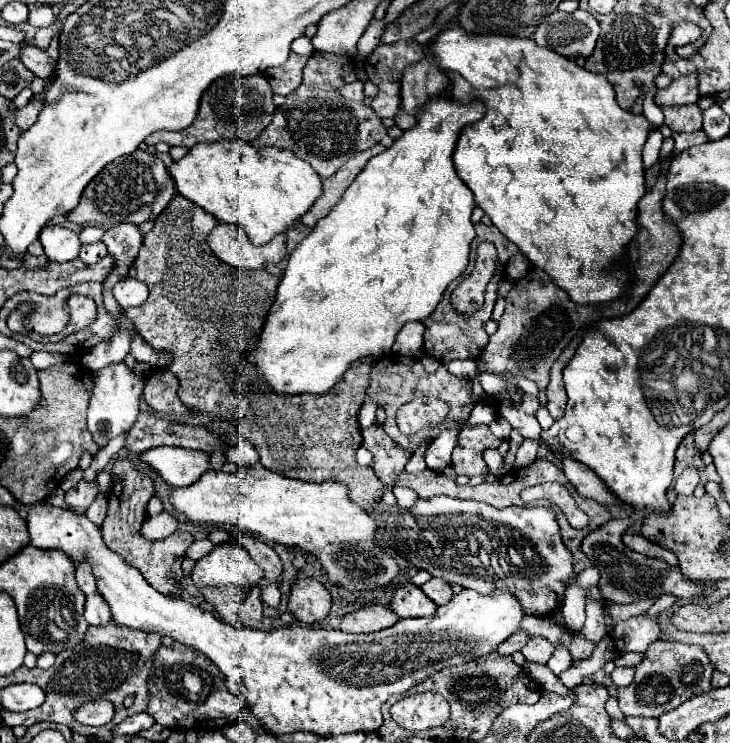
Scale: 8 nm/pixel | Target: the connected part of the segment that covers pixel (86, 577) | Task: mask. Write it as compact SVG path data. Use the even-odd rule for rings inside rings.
M76 567L76 583L84 595L92 595L96 591L94 575L90 575L90 567Z

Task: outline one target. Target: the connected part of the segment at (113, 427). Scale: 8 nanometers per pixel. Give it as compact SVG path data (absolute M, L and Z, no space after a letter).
M124 361L110 363L94 373L94 391L88 405L88 431L92 433L94 441L100 447L104 447L114 435L130 431L130 427L138 417L138 405L140 405L144 383L146 383L146 377L134 375Z

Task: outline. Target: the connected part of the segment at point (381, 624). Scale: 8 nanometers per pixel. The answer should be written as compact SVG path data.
M370 605L344 615L340 629L346 633L374 633L392 627L396 621L398 615L390 607Z

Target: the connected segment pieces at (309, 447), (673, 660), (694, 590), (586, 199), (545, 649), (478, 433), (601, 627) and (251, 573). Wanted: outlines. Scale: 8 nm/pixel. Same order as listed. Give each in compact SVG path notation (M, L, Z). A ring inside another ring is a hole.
M176 193L168 207L156 217L154 229L144 235L138 259L134 263L136 279L148 285L150 297L144 305L126 309L126 315L134 321L134 329L150 347L174 355L170 371L180 381L178 395L186 407L196 407L202 413L212 413L227 421L238 419L238 433L256 447L262 467L300 481L344 483L350 499L354 503L364 503L364 471L372 471L372 467L360 467L354 453L362 445L358 411L364 401L364 389L372 363L362 363L358 369L348 369L338 387L330 389L330 393L322 397L294 395L292 401L286 401L284 397L274 395L254 367L246 363L244 353L248 353L258 341L258 333L274 301L280 277L268 273L266 269L258 269L258 275L250 275L250 271L222 263L206 243L206 235L216 225L218 221L210 213Z
M674 641L652 643L642 663L636 667L634 681L628 687L618 689L620 711L632 717L660 717L662 713L678 707L678 703L710 691L712 671L714 667L700 645L684 645Z
M612 519L606 525L602 525L598 531L592 531L582 541L584 555L594 563L594 567L600 571L600 583L604 597L614 603L632 603L644 597L674 593L678 597L698 597L700 587L694 585L690 579L682 577L678 567L670 569L662 559L650 559L646 555L630 551L620 537L620 519Z
M454 17L454 19L448 19L442 25L442 29L434 35L434 39L430 39L430 45L426 45L426 49L430 49L430 53L434 55L436 67L446 71L446 75L450 77L450 91L448 91L450 99L452 101L456 99L462 105L480 101L484 105L484 109L486 109L482 121L476 121L476 123L472 123L472 125L462 129L460 139L458 139L456 149L454 149L456 173L470 187L470 191L474 193L476 205L492 219L492 223L504 233L506 239L516 243L518 249L528 255L532 265L542 267L554 281L560 283L562 289L568 291L568 295L576 303L600 303L600 301L614 299L614 295L618 295L618 291L622 291L620 283L626 281L626 271L618 269L616 261L622 259L628 241L632 239L632 235L636 235L636 223L634 223L634 219L636 219L636 205L638 205L640 197L646 193L646 189L644 189L642 145L644 145L644 141L648 137L648 131L654 125L650 125L644 115L636 117L630 111L624 111L622 107L618 107L614 89L612 89L610 81L606 79L606 75L590 73L584 67L580 67L574 61L570 61L568 57L564 57L564 55L560 55L560 53L556 53L552 49L536 45L532 39L506 37L506 35L486 35L486 33L470 33L464 27L460 27L458 19Z
M532 637L522 649L524 657L528 661L534 661L534 663L546 663L550 659L552 651L554 651L554 647L544 637Z
M466 425L460 431L452 453L452 467L458 475L482 475L488 467L482 459L484 449L496 449L502 441L496 439L488 425Z
M588 601L585 610L586 621L582 628L582 632L588 641L592 641L594 645L598 645L607 631L604 618L604 607L602 607L600 603L596 603L596 601Z
M222 543L212 549L206 557L198 559L192 571L196 587L226 587L238 585L250 589L262 581L262 569L250 559L242 545Z

